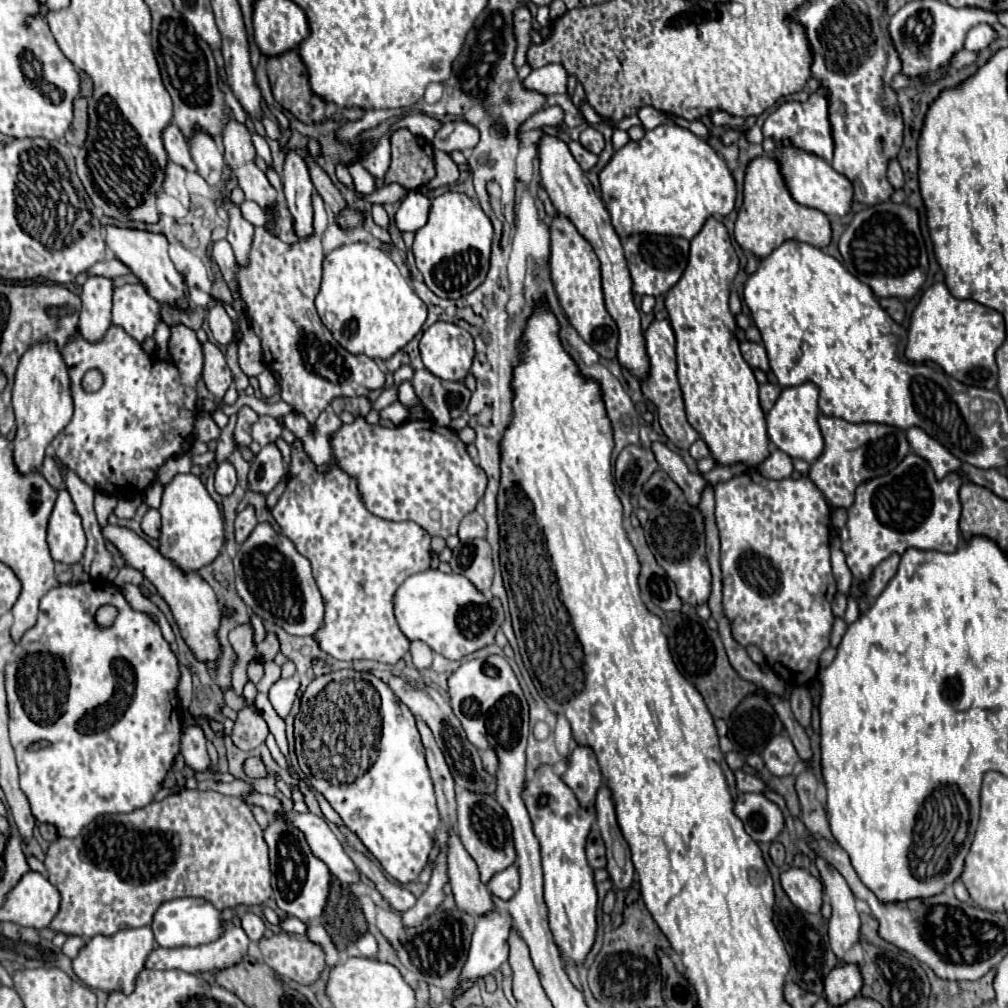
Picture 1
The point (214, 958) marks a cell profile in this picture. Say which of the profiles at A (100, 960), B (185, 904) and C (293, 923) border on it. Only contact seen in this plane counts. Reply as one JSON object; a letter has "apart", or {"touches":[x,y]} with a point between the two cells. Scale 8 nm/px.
{"A":{"touches":[148,956]},"B":{"touches":[190,945]},"C":"apart"}

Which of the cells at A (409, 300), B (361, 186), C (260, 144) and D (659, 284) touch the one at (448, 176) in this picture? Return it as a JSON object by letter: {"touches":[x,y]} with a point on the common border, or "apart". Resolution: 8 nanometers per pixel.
{"A":"apart","B":"apart","C":"apart","D":"apart"}

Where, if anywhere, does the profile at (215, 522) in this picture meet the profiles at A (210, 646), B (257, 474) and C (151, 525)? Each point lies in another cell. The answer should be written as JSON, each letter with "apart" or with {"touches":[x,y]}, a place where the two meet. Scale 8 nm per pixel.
{"A":{"touches":[175,562]},"B":"apart","C":{"touches":[161,524]}}

